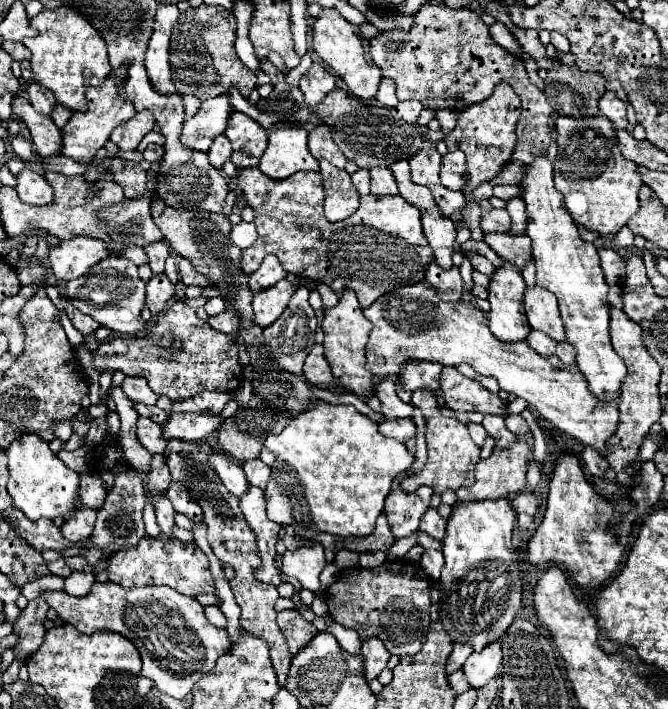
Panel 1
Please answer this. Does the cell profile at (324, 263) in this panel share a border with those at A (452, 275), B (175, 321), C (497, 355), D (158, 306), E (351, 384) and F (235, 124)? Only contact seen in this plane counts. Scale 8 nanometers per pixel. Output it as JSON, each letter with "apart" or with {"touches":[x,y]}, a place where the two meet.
{"A":{"touches":[427,269]},"B":"apart","C":{"touches":[391,291]},"D":"apart","E":{"touches":[355,295]},"F":{"touches":[248,166]}}

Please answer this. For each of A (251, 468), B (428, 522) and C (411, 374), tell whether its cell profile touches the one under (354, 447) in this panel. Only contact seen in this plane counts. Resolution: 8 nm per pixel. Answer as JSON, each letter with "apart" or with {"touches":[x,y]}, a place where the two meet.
{"A":{"touches":[269,479]},"B":"apart","C":"apart"}

